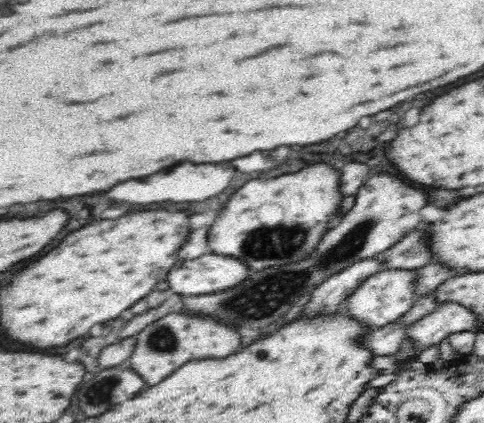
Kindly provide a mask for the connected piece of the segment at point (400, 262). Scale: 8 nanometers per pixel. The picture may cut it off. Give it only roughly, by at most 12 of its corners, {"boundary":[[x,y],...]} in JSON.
{"boundary":[[422,229],[383,251],[383,269],[417,269],[431,263]]}

